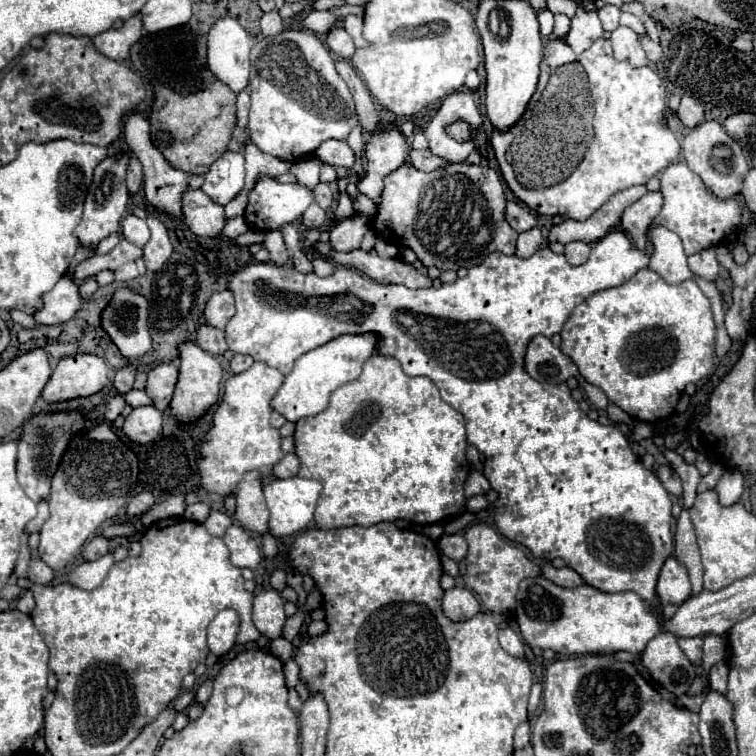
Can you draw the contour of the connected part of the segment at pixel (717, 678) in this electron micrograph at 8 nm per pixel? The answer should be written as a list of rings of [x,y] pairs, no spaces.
[[[719,661],[711,667],[709,671],[709,685],[713,691],[725,693],[727,691],[727,675],[729,675],[729,667],[725,661]]]

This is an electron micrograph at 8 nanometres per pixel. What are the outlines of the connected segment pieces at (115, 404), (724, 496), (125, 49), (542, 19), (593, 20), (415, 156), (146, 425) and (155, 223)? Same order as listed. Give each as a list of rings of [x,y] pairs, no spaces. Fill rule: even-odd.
[[[115,395],[109,403],[107,403],[107,409],[105,409],[105,417],[109,419],[109,421],[115,421],[117,419],[117,415],[123,411],[123,407],[125,407],[127,403],[125,403],[125,397],[123,395]]]
[[[727,469],[721,479],[717,481],[717,485],[713,487],[713,491],[719,495],[719,503],[721,505],[733,505],[739,501],[741,493],[745,491],[743,485],[743,475],[737,469]]]
[[[133,15],[123,23],[119,29],[109,29],[93,37],[95,47],[105,55],[115,61],[123,61],[129,57],[129,47],[141,37],[143,31],[143,21],[141,15]]]
[[[541,11],[539,13],[539,25],[541,25],[541,35],[543,37],[549,37],[551,35],[551,29],[553,29],[553,13],[551,11]]]
[[[577,1],[577,13],[571,19],[571,31],[565,41],[575,49],[575,53],[583,53],[591,47],[599,37],[603,37],[603,27],[595,11],[587,11],[581,1]]]
[[[411,149],[411,153],[409,153],[409,163],[411,163],[413,167],[421,169],[421,171],[437,171],[437,169],[445,167],[449,161],[443,159],[443,157],[433,155],[429,149],[425,149],[425,151],[415,151],[415,149]]]
[[[153,405],[135,407],[127,415],[123,431],[135,443],[151,443],[159,435],[161,423],[163,423],[163,413]]]
[[[147,217],[147,223],[149,223],[149,229],[151,229],[151,239],[143,247],[143,259],[145,259],[147,271],[159,271],[167,263],[167,259],[171,257],[173,247],[171,247],[171,241],[169,241],[167,229],[159,219]]]

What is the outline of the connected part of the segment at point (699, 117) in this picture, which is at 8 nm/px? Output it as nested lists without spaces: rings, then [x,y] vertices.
[[[683,95],[681,97],[679,109],[677,109],[677,117],[681,119],[681,123],[685,127],[695,127],[701,121],[704,121],[704,105],[703,103],[692,95]]]

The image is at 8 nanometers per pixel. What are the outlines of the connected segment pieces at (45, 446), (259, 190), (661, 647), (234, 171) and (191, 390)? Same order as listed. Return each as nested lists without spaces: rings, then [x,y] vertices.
[[[69,411],[69,413],[53,413],[53,415],[33,415],[27,419],[23,433],[19,437],[19,455],[17,455],[17,479],[27,493],[29,499],[35,503],[45,501],[49,497],[51,489],[51,477],[55,475],[55,469],[61,461],[61,455],[65,453],[71,437],[85,429],[85,413],[83,411]]]
[[[261,177],[253,191],[249,193],[249,205],[245,209],[245,219],[255,231],[275,231],[285,223],[297,221],[307,207],[313,203],[313,191],[299,183],[277,183],[275,179]]]
[[[669,631],[657,633],[647,643],[641,661],[651,671],[653,679],[675,695],[687,693],[695,679],[693,663],[687,659],[687,655],[675,641],[675,635],[671,635]]]
[[[225,151],[205,175],[203,191],[221,205],[227,205],[241,189],[245,179],[245,157],[243,153]]]
[[[195,343],[181,345],[179,353],[181,353],[179,381],[177,381],[175,395],[173,395],[173,401],[171,401],[169,409],[171,409],[171,417],[177,423],[185,425],[185,423],[195,423],[197,419],[201,419],[207,413],[207,409],[219,401],[223,369],[221,369],[219,361],[211,353],[199,349]]]

